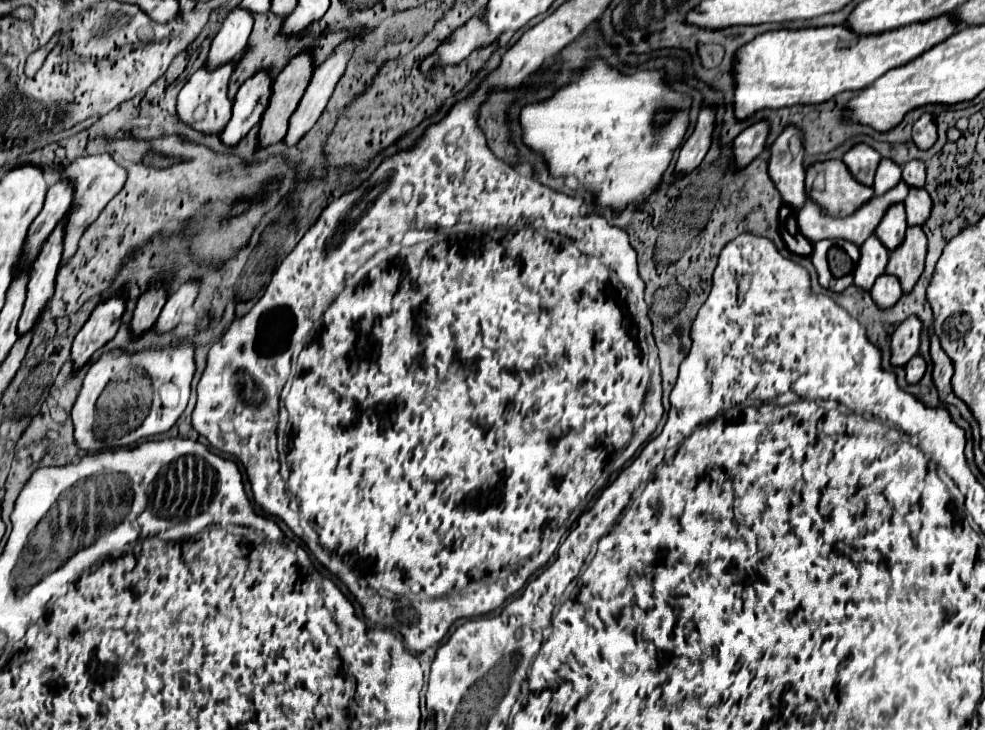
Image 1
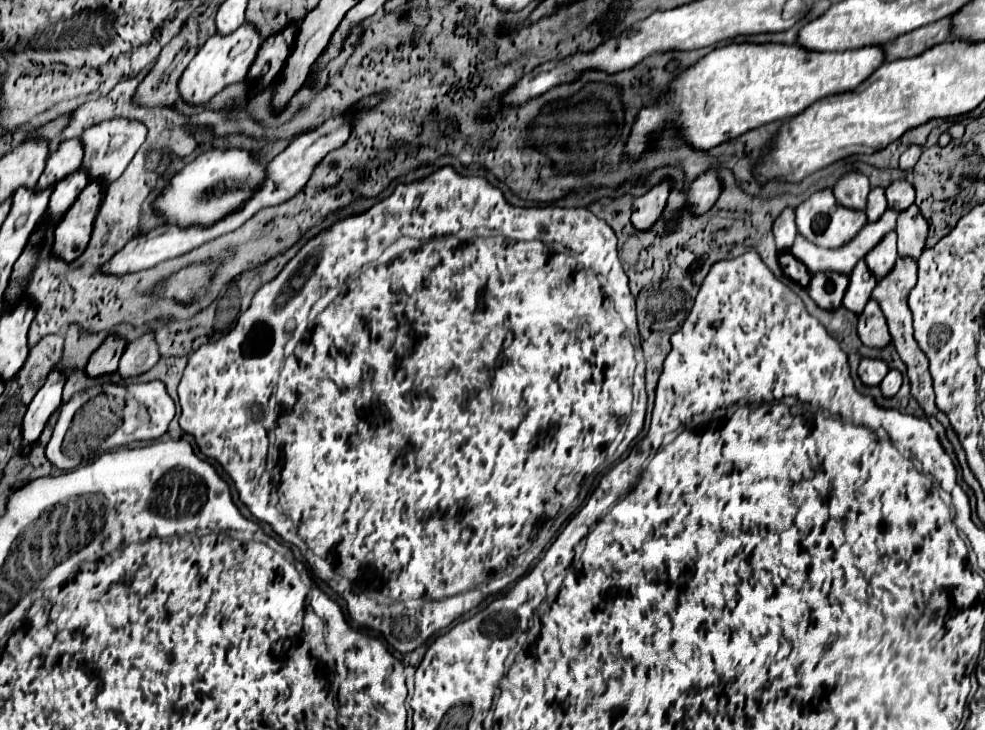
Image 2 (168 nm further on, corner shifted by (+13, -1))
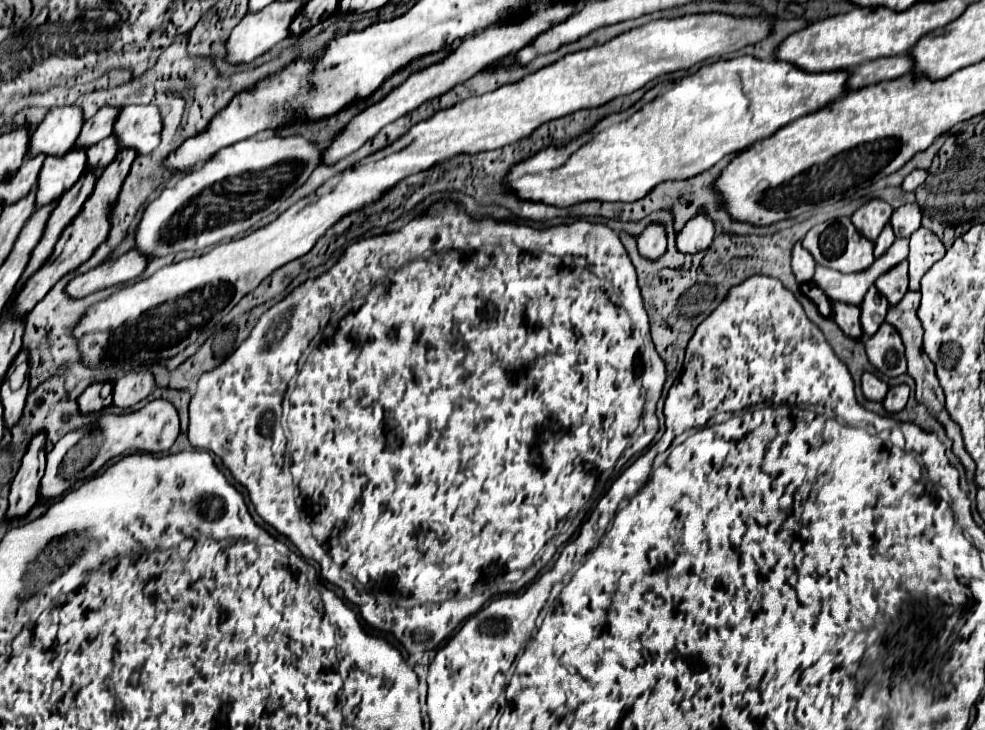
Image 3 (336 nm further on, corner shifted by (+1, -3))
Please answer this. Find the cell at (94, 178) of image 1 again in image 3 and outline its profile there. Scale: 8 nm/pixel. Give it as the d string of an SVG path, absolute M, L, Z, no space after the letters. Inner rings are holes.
M131 105L125 107L115 121L113 127L113 135L117 137L117 145L119 149L135 149L139 155L147 155L149 151L153 151L159 141L161 141L161 113L157 107L153 105Z

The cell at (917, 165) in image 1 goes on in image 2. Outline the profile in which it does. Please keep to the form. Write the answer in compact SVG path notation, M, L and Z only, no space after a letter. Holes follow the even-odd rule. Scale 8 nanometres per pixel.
M893 181L885 193L893 211L905 211L905 207L911 207L915 201L915 189L909 181Z

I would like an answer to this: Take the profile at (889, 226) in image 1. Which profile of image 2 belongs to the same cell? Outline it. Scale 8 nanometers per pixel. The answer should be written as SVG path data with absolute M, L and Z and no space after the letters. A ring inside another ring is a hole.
M889 233L867 257L865 263L875 279L883 279L897 261L897 235Z

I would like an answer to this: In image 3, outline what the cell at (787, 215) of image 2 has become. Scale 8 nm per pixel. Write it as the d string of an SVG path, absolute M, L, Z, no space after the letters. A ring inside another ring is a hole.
M797 241L797 243L793 245L791 265L793 265L793 273L795 273L795 277L797 277L799 283L803 283L803 281L811 281L811 279L813 279L815 259L811 257L809 251L805 251L805 247L801 245L801 241Z

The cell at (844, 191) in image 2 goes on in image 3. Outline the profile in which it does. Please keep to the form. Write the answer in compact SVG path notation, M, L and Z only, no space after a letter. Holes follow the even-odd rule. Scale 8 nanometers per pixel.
M873 197L873 199L867 199L851 217L853 225L865 235L869 237L871 241L877 239L877 235L881 233L885 221L889 221L893 213L893 207L889 203L885 203L883 199L879 197Z

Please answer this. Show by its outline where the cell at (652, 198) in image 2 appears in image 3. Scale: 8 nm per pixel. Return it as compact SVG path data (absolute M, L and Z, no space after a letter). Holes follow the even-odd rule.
M653 221L645 227L645 231L637 239L639 243L639 253L647 259L657 259L665 253L667 247L667 235L665 235L665 225L659 221Z

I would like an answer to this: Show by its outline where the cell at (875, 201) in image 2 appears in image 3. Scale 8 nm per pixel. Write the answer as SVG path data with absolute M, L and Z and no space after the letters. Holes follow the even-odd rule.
M887 223L887 225L883 227L883 231L881 231L881 235L879 235L877 241L875 241L875 257L879 257L881 253L885 253L885 249L893 243L893 237L895 237L895 233L893 233L893 229L891 229L891 223Z

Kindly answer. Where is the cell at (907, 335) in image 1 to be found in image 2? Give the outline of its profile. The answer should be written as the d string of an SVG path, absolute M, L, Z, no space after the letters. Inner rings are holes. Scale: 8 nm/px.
M863 359L863 361L859 363L859 369L857 369L859 379L861 379L865 385L869 385L869 387L879 385L881 379L887 375L887 371L889 371L889 369L887 369L885 363L879 363L879 361L873 361L873 359Z

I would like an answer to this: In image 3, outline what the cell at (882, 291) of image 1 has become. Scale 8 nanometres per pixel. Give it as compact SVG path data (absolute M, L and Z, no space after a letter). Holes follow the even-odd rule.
M883 323L879 331L873 337L869 337L865 349L873 367L877 367L887 377L895 377L907 371L905 347L899 331L893 325Z

